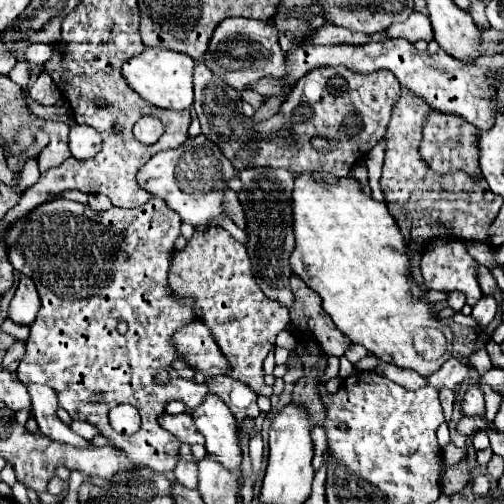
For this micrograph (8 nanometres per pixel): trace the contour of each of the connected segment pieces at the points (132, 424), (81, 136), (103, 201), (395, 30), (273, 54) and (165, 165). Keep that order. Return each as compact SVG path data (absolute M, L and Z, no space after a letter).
M131 405L113 407L109 413L109 421L115 431L125 433L125 435L133 435L139 429L139 413Z
M75 125L71 127L69 135L69 149L75 159L91 159L95 153L99 153L101 137L91 129L89 125Z
M91 195L89 197L89 203L87 203L93 211L107 211L107 209L111 209L113 205L111 205L111 201L105 197L105 195Z
M413 11L413 13L407 17L407 21L391 25L391 27L387 29L387 33L389 33L389 37L403 37L403 39L407 39L407 41L411 41L411 43L415 43L415 41L419 41L419 39L423 39L423 41L429 43L429 41L433 39L431 21L429 21L427 15L423 15L423 13L419 13L419 11Z
M243 17L225 19L213 33L205 65L221 75L233 89L243 91L243 85L253 85L263 77L283 77L285 55L277 43L275 29L265 21L253 21Z
M199 135L189 139L177 149L161 151L143 165L137 173L137 181L147 193L163 199L183 221L189 221L193 227L209 227L209 219L221 215L221 197L227 189L227 181L237 175L233 165L223 157L219 147L213 147L207 137Z

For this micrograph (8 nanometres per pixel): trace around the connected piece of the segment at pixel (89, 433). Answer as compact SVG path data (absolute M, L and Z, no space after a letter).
M73 421L73 423L71 423L71 429L73 429L77 435L85 437L87 441L91 441L91 439L97 437L97 435L101 435L99 429L97 429L95 425L91 425L91 423L83 423L83 421Z

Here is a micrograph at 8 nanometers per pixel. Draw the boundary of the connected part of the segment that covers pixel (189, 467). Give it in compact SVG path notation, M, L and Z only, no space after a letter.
M181 459L181 461L177 463L173 475L175 475L175 479L177 479L181 485L185 485L187 489L197 489L197 483L199 483L199 479L197 479L197 463L191 463L191 461Z

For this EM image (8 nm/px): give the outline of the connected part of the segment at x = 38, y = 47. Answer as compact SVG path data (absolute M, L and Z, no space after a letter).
M45 43L29 45L27 53L25 53L25 61L29 61L31 65L45 65L51 59L53 51L54 48L51 45L45 45Z

